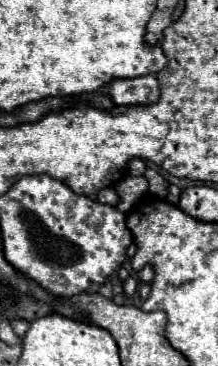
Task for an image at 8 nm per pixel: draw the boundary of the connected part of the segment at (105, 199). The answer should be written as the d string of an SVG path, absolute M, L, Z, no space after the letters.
M114 188L102 189L96 197L102 204L115 205L119 201L119 196Z

